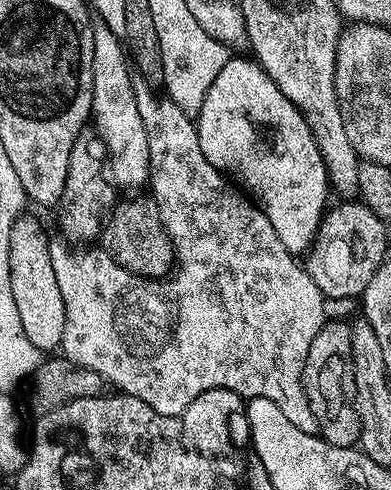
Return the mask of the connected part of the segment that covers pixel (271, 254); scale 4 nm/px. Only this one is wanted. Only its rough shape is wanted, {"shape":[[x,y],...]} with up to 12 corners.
{"shape":[[150,81],[133,87],[177,269],[52,241],[61,354],[153,412],[273,400],[325,299]]}

